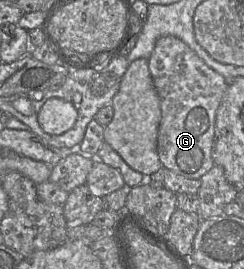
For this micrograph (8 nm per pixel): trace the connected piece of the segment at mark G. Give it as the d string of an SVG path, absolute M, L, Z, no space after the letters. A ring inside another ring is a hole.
M160 37L148 58L148 67L160 99L157 153L163 167L189 179L200 179L215 164L212 148L216 111L228 88L223 76L210 68L182 40Z

